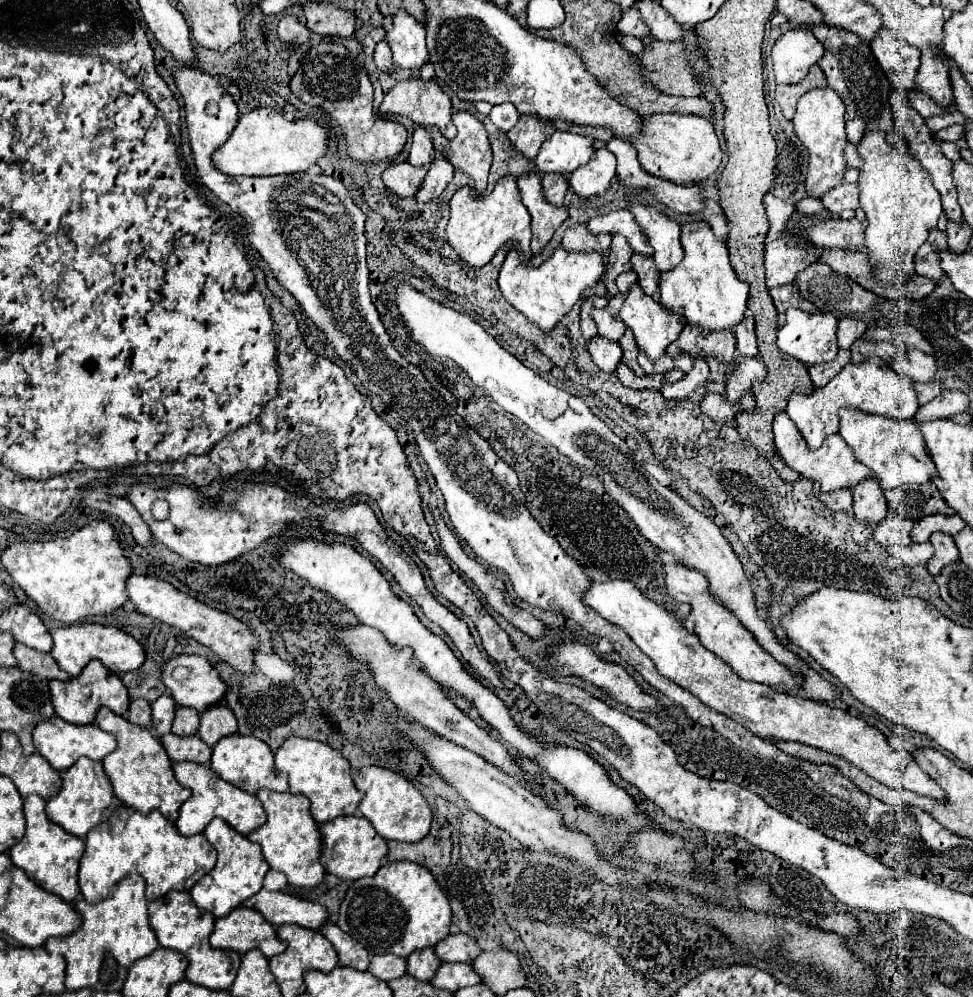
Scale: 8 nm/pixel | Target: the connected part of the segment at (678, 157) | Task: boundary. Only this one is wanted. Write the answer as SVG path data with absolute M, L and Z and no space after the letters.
M654 115L644 117L644 135L640 137L640 143L634 143L638 151L638 159L644 171L650 175L656 175L660 179L678 183L678 185L694 185L710 177L722 163L722 149L718 143L718 137L714 133L714 127L710 121L696 117L696 115Z

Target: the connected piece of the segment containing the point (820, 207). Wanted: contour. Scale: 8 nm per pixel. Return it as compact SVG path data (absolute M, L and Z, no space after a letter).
M807 197L796 204L796 209L808 215L820 214L825 211L825 207L820 199Z

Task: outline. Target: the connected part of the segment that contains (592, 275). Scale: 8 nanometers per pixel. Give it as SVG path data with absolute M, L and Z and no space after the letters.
M562 247L554 251L554 255L544 261L540 267L524 267L520 263L520 255L512 249L500 269L498 285L504 295L504 299L518 309L528 321L538 325L542 331L550 333L564 315L578 303L586 289L596 287L598 279L604 273L604 263L600 253L588 253L588 255L568 255Z

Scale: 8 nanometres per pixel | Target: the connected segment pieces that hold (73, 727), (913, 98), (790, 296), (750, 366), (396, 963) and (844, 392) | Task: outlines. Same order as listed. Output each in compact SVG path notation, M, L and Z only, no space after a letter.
M50 717L42 723L38 723L34 727L32 733L32 741L36 747L36 753L40 753L56 771L64 771L68 769L78 757L90 757L94 761L102 761L104 755L112 753L116 749L116 739L110 733L104 733L98 725L88 723L88 725L76 725L76 723L68 723L60 717Z
M906 91L908 99L910 99L910 105L922 115L922 117L932 117L932 115L940 115L942 109L928 97L924 95L922 91Z
M794 283L782 285L782 287L774 287L774 289L770 289L770 295L772 295L774 305L776 305L776 309L778 309L778 325L780 325L780 327L786 323L784 313L786 313L786 309L790 309L790 307L796 307L796 309L800 309L800 311L804 311L804 313L818 313L818 309L816 309L810 301L806 301L806 299L800 297L798 287L796 287Z
M740 357L734 371L728 375L728 385L726 385L728 401L738 405L740 399L746 393L750 393L756 383L762 383L762 381L766 381L766 365L760 359Z
M388 953L376 955L376 957L370 959L368 971L382 981L392 981L392 979L406 975L406 961L396 957L396 955L388 955Z
M868 359L868 363L860 365L846 365L826 387L816 389L812 395L798 395L792 393L788 399L786 413L800 429L804 441L810 449L818 449L824 439L838 433L840 429L840 409L858 409L872 415L892 417L892 419L912 419L918 411L916 393L912 389L912 379L906 375L900 375L896 369L892 369L890 363L882 359Z

